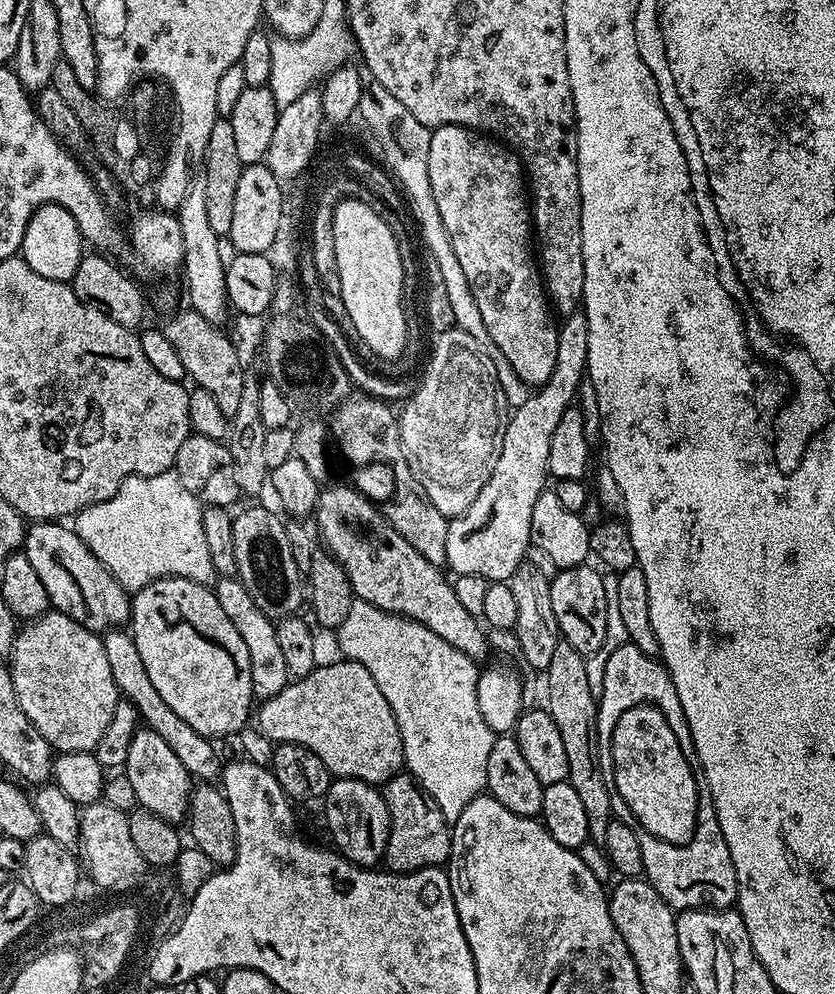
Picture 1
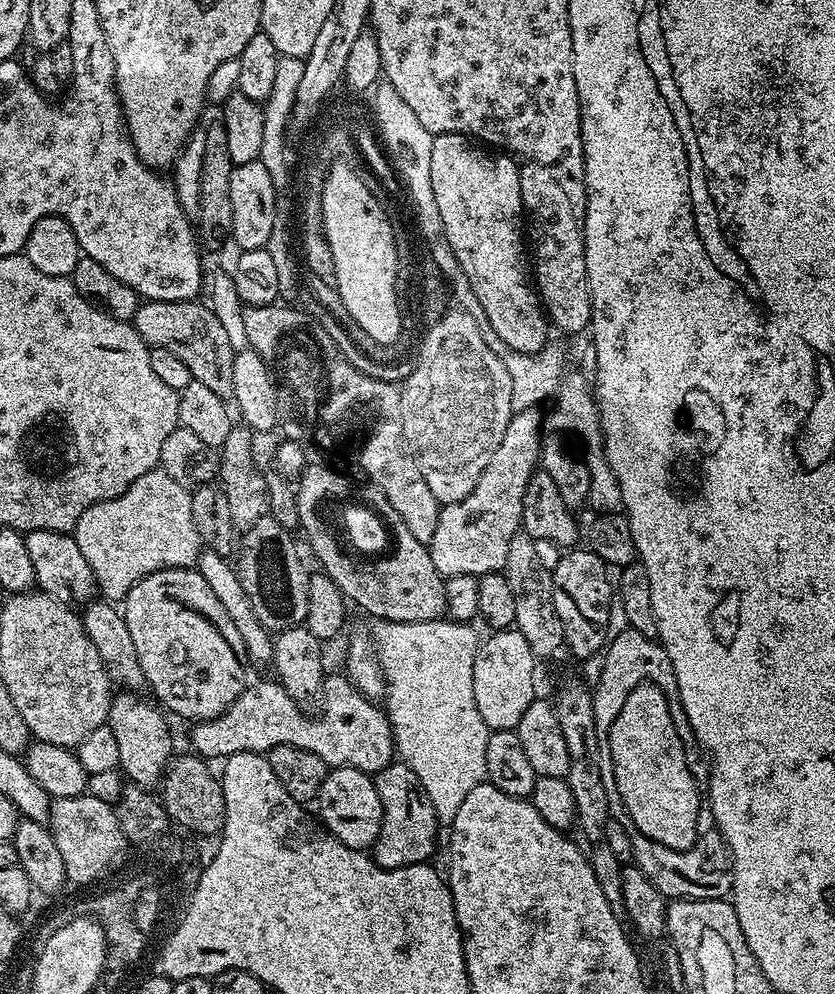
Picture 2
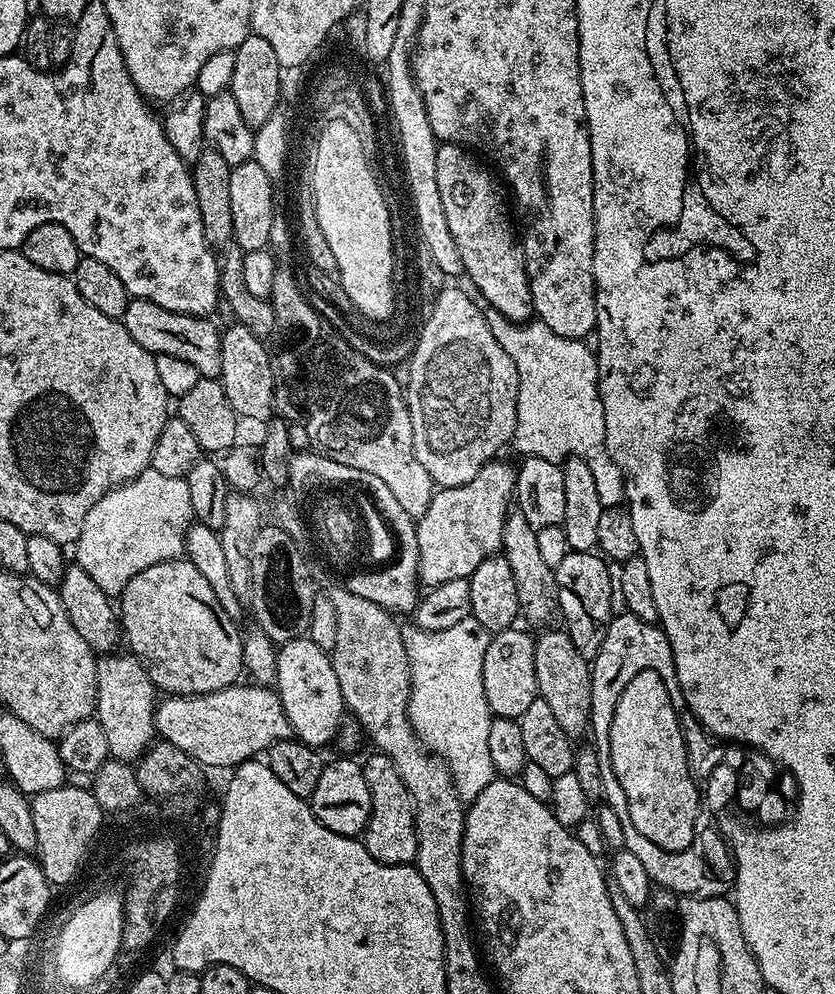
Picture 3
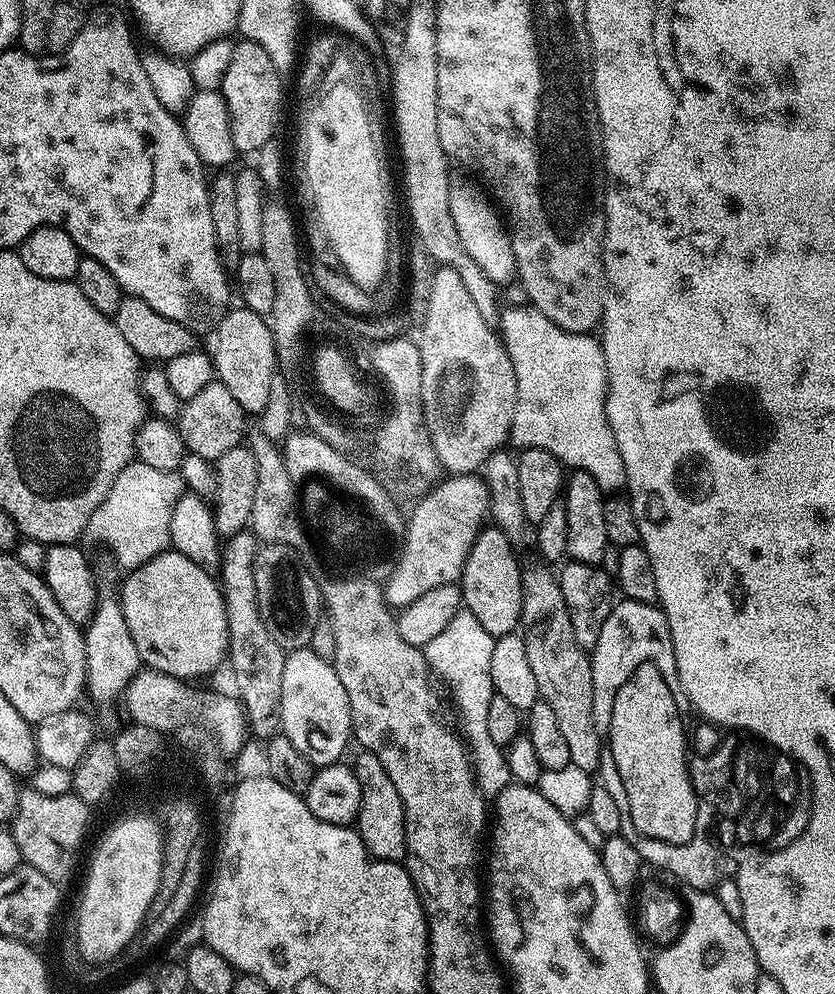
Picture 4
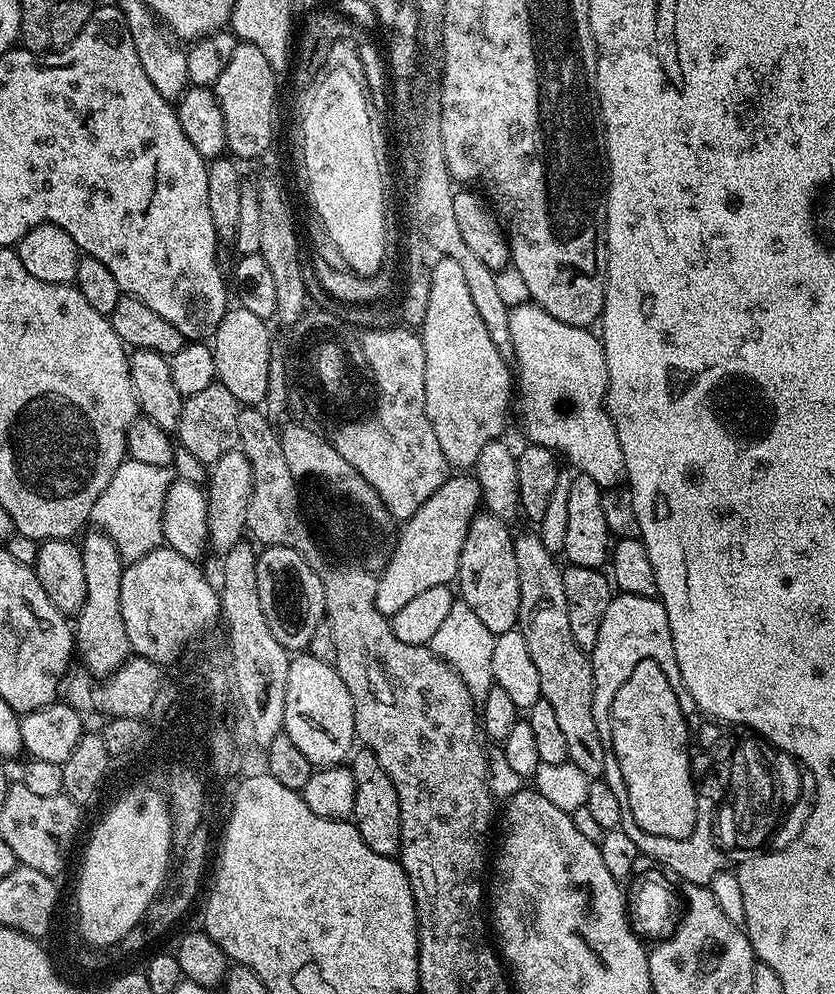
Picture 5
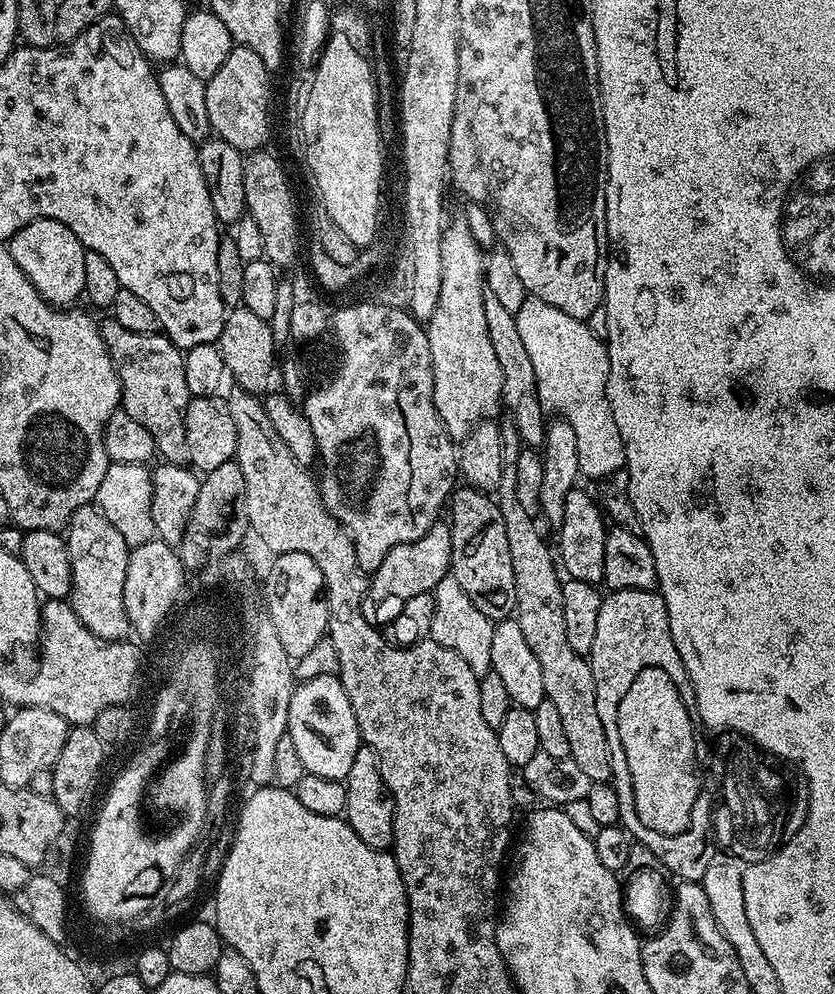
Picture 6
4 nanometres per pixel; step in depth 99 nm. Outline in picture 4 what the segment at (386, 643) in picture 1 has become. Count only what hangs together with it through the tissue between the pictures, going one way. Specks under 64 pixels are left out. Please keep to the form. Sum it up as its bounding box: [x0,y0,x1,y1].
[422,610,513,798]

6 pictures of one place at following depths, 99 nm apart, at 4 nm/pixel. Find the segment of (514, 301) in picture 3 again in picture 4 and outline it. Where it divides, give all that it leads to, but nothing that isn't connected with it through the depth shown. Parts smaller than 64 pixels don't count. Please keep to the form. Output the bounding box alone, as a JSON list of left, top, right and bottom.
[450,179,517,286]

